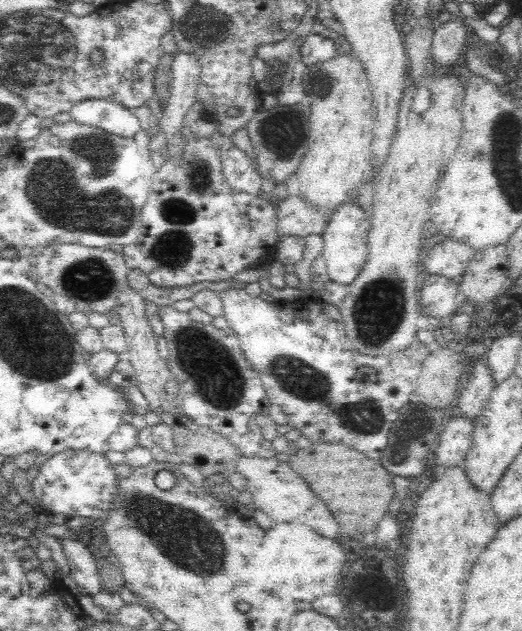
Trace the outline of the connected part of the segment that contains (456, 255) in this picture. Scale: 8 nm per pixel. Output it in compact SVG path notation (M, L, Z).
M449 238L424 252L420 266L425 275L457 279L465 272L474 253L470 246Z

